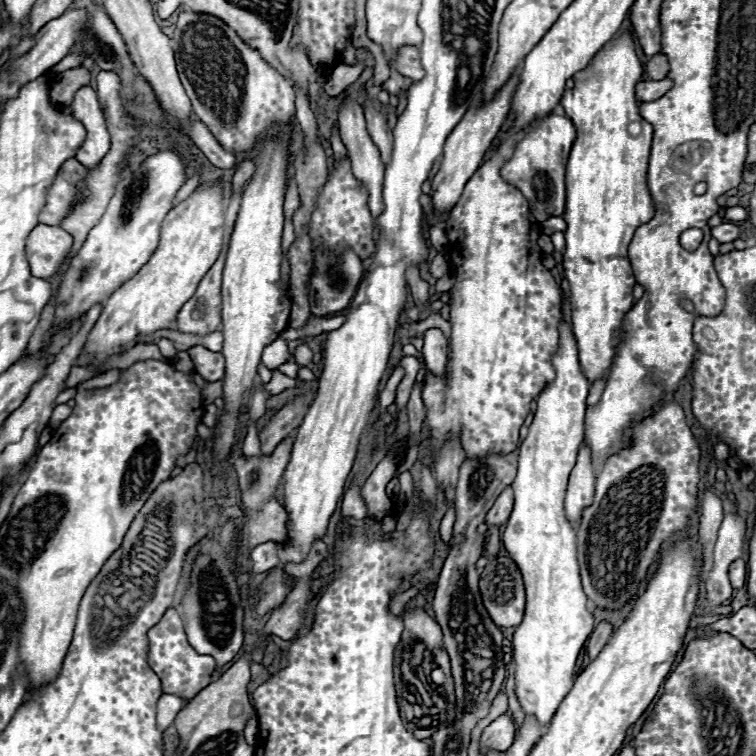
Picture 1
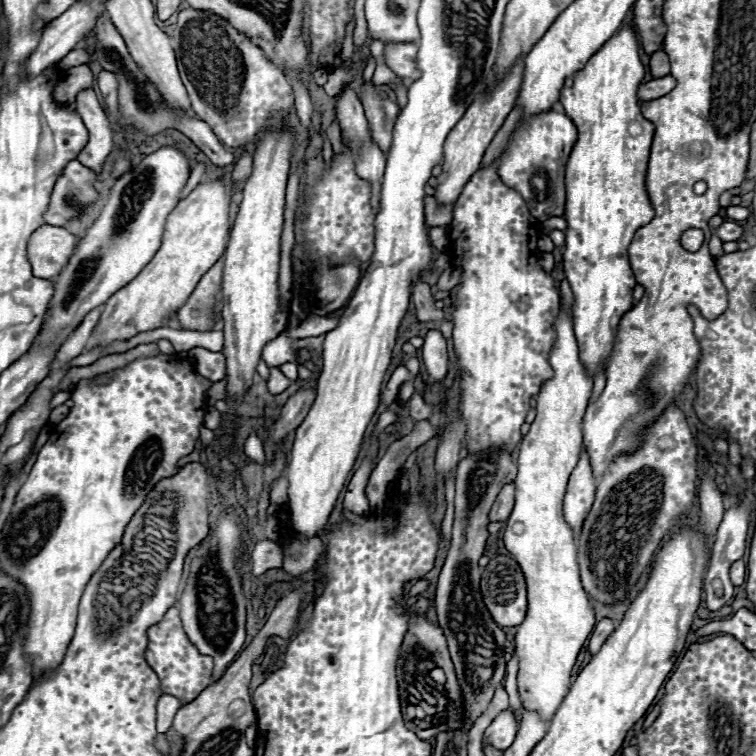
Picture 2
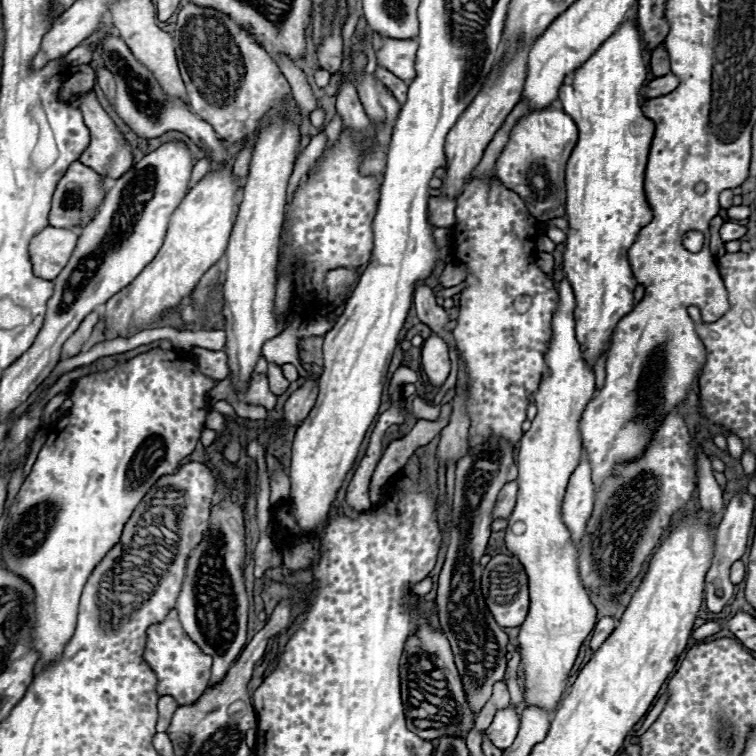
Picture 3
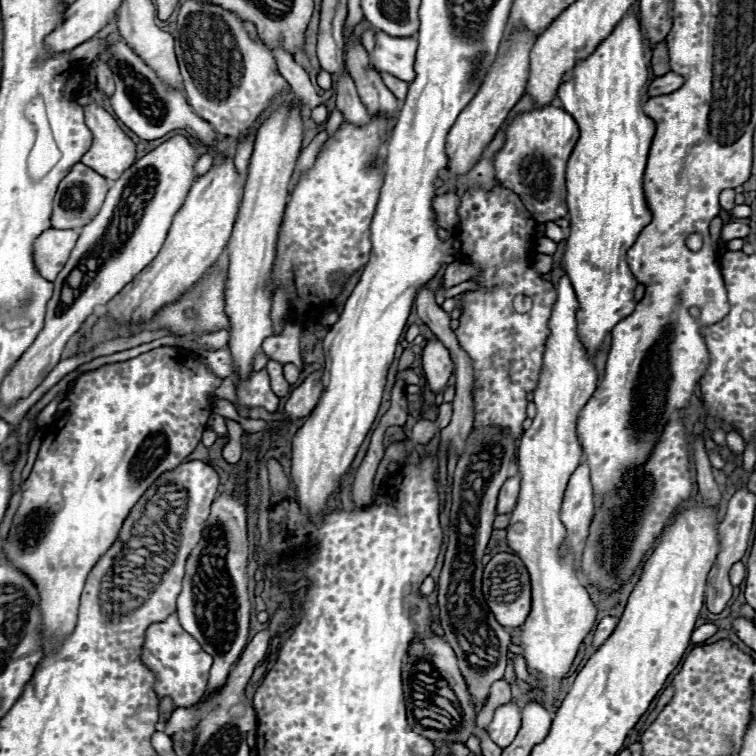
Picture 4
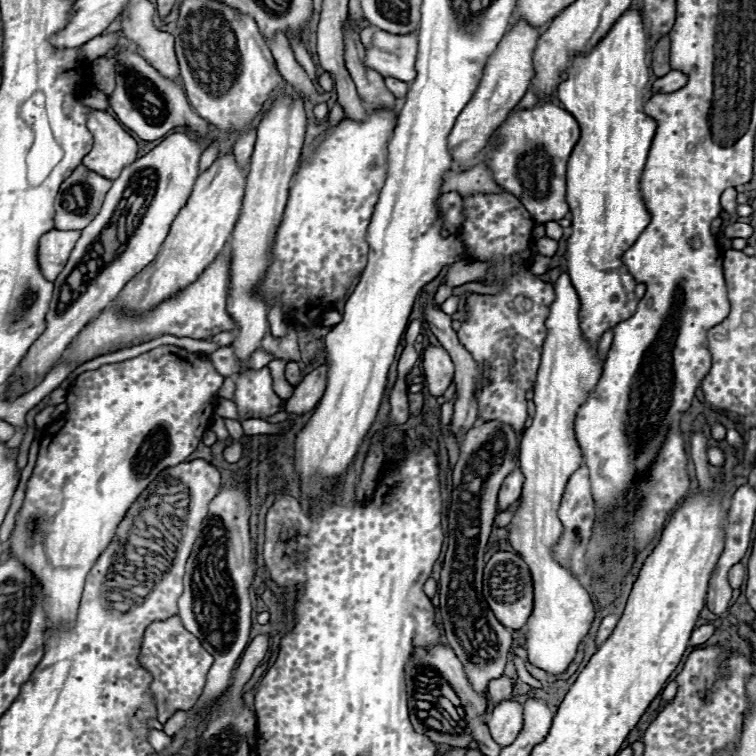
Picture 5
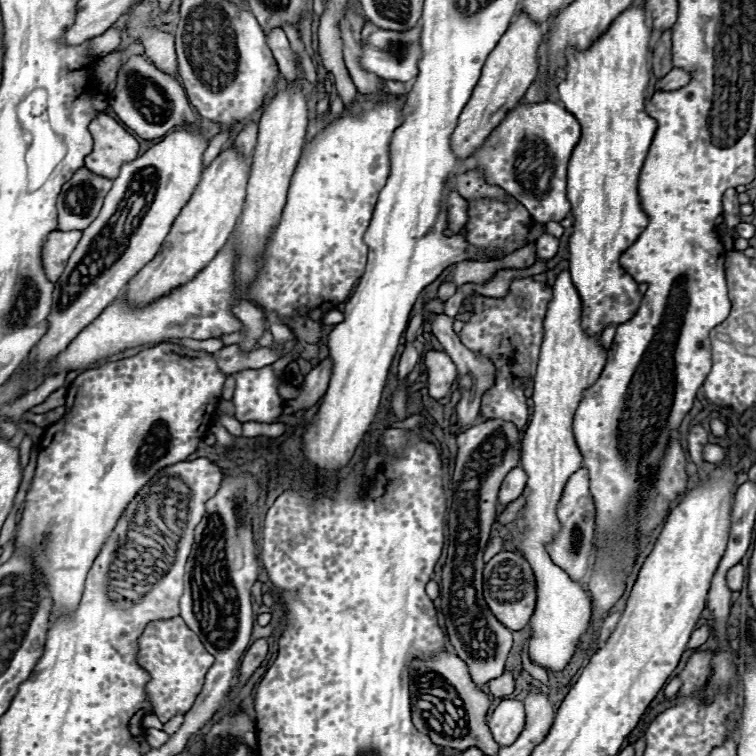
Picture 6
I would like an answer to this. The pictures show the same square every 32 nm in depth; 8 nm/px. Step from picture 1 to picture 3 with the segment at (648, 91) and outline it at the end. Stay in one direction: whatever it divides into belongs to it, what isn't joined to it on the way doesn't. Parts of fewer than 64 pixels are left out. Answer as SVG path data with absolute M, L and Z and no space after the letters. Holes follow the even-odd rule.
M666 74L666 76L654 78L652 82L648 82L648 84L642 88L642 98L650 100L650 98L658 98L658 96L670 94L678 84L680 84L680 82L678 82L678 78L676 78L674 74Z

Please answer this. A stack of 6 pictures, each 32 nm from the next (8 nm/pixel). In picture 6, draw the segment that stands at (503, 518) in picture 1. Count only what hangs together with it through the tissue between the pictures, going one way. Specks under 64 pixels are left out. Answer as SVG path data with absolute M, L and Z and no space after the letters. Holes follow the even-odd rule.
M514 468L512 472L508 472L498 496L498 502L502 504L502 508L506 508L510 502L514 502L522 494L524 484L526 484L526 472L522 468Z

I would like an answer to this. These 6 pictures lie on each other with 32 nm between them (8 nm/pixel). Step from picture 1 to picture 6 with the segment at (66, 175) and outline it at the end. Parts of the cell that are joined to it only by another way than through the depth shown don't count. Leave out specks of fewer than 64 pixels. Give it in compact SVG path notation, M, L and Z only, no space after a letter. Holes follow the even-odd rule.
M78 168L74 176L64 184L56 200L58 228L60 230L84 230L96 220L104 196L112 188L112 180Z

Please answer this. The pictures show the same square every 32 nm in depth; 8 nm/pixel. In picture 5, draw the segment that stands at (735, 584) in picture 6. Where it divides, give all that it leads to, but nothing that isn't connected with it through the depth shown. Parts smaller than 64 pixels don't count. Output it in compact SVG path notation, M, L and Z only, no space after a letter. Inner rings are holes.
M734 564L730 570L730 586L740 588L744 582L744 576L746 576L746 568L742 564Z

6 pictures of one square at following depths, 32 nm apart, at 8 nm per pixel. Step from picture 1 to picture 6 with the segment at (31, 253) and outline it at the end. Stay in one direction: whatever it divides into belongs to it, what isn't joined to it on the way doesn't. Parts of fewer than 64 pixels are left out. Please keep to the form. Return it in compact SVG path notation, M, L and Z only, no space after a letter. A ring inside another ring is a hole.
M54 230L46 236L44 246L42 246L42 266L44 266L44 274L48 276L48 280L56 282L60 278L80 236L82 236L80 230L70 230L70 232Z

